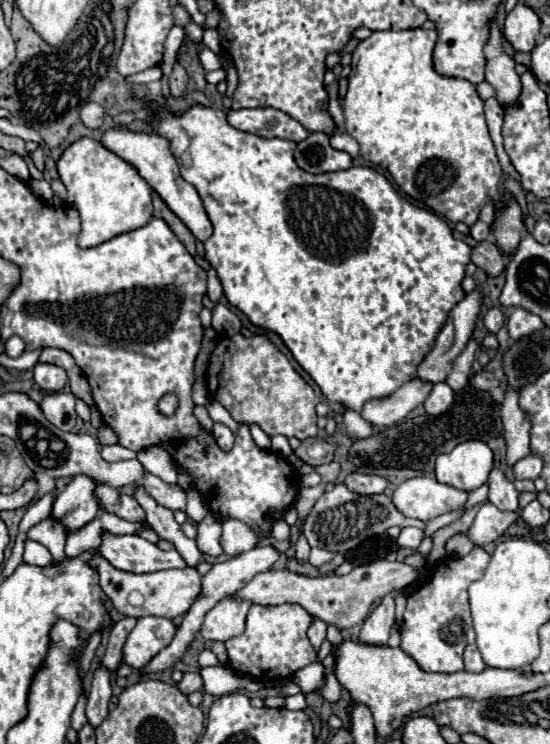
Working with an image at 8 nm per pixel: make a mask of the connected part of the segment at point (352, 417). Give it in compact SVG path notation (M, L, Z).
M347 410L345 416L343 416L343 420L345 420L345 428L347 428L347 432L351 434L351 438L367 438L367 436L375 434L373 426L367 424L367 422L365 422L357 412L353 412L353 410Z

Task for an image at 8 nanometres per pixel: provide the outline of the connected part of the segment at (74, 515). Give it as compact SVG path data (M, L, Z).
M75 476L57 496L51 516L57 518L67 528L67 532L83 528L101 510L99 498L95 496L97 486L99 482L91 480L89 476Z

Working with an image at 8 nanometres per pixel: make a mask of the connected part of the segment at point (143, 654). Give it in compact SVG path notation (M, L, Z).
M143 616L137 620L137 626L129 634L123 660L131 668L143 668L151 658L155 658L165 646L171 644L175 636L175 624L169 618L159 616Z

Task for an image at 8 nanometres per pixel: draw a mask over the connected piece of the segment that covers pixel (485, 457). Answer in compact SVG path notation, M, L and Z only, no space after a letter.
M481 440L457 444L449 454L437 458L435 476L441 484L471 492L483 486L493 468L493 452Z

